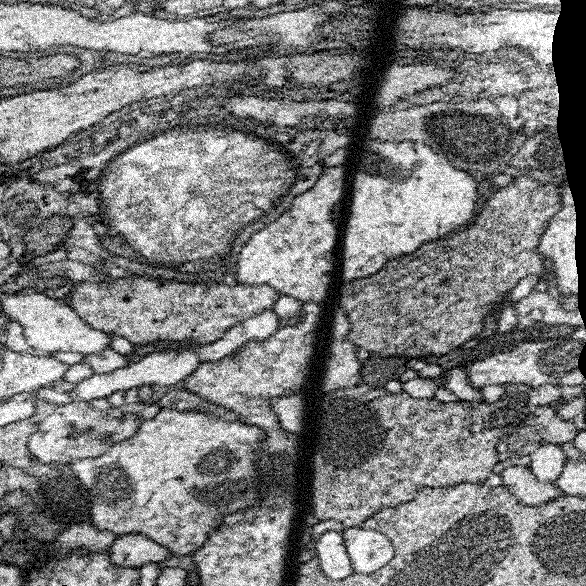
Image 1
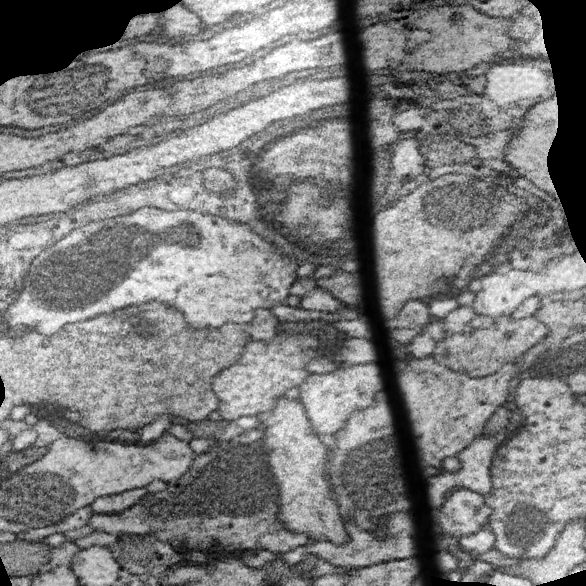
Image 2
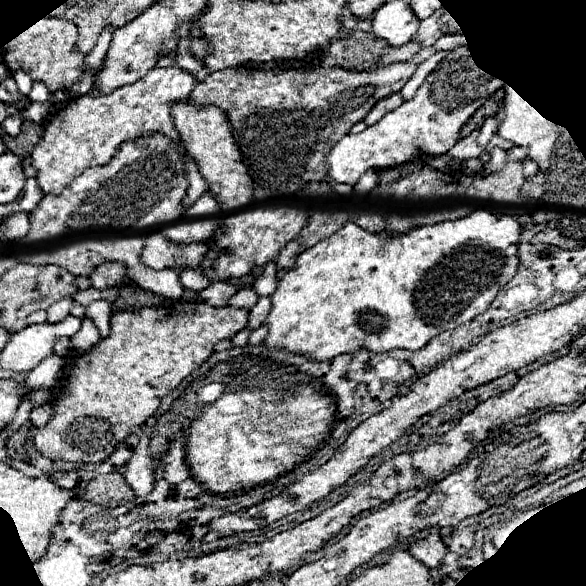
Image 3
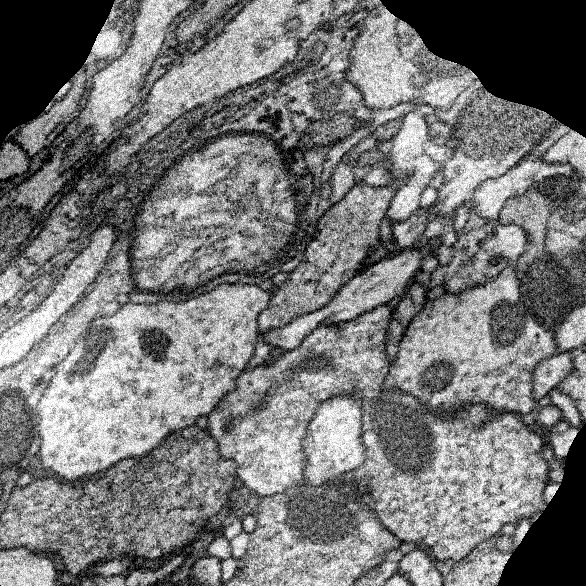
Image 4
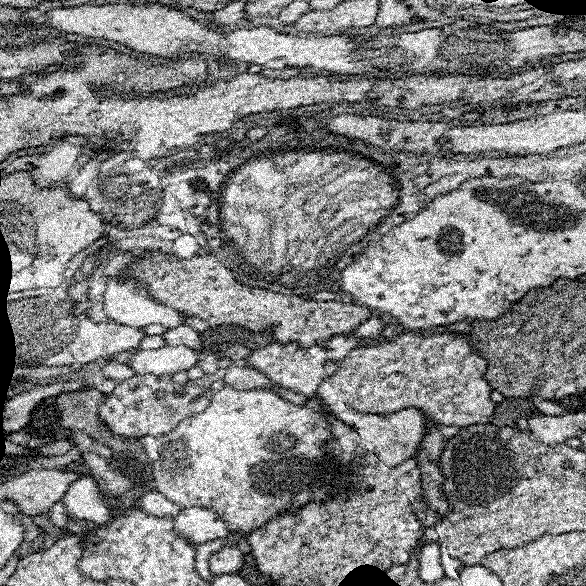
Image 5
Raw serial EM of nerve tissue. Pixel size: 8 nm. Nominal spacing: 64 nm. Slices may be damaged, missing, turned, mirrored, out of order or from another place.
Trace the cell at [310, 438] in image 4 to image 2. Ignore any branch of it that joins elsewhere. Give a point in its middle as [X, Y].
[330, 398]

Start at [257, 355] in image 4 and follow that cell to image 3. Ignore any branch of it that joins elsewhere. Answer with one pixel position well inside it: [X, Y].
[246, 298]

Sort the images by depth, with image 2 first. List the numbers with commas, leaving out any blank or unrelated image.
2, 3, 5, 1, 4

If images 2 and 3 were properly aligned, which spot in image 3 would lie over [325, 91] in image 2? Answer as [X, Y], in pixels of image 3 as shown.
[283, 502]

